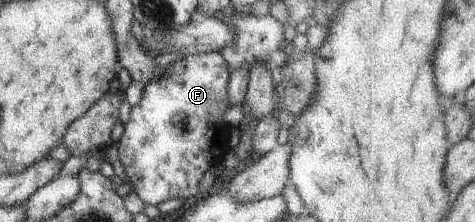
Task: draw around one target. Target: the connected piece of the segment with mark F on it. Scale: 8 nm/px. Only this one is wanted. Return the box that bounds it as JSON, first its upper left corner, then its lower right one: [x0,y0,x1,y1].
[116,51,232,206]

